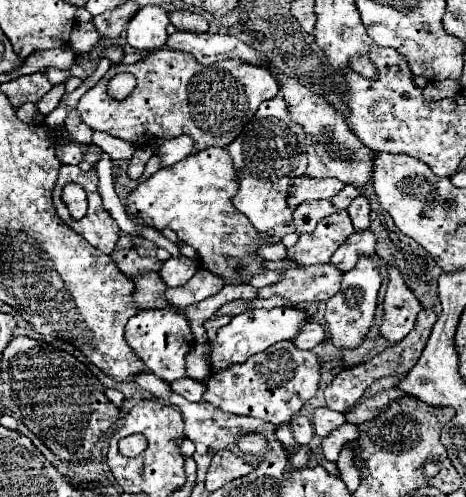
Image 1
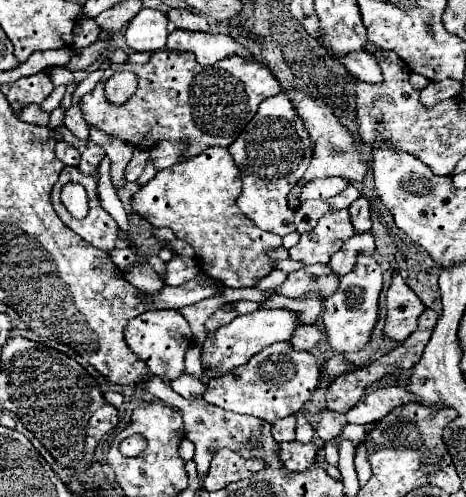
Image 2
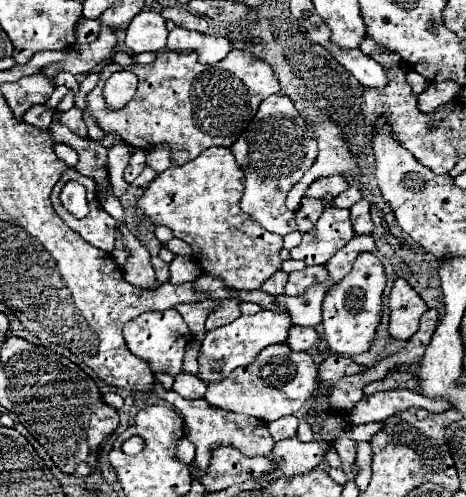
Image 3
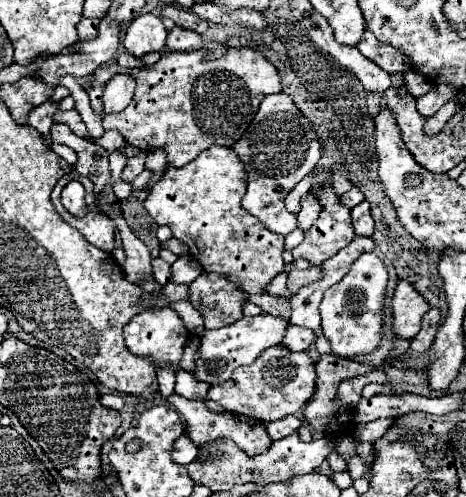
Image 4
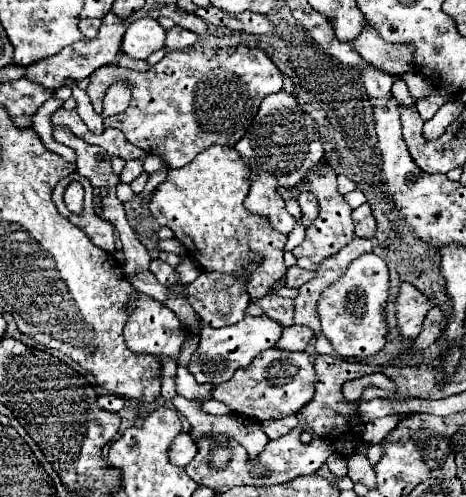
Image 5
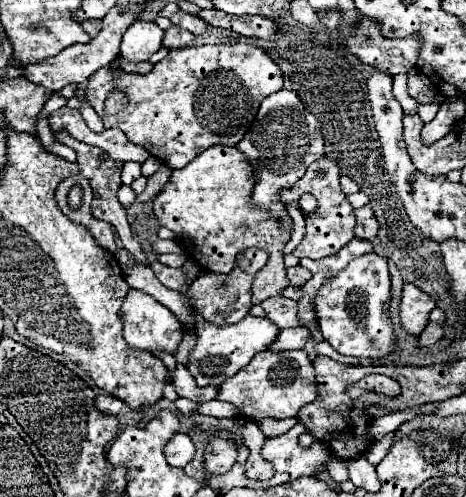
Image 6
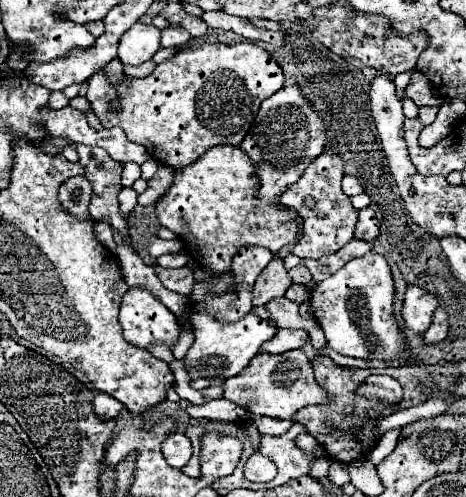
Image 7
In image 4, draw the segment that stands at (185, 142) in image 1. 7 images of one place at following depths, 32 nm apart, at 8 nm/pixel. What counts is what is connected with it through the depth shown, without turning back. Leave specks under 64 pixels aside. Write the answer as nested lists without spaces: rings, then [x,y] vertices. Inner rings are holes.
[[[154,150],[154,152],[148,152],[146,156],[146,168],[152,170],[152,172],[164,172],[168,168],[168,158],[166,158],[166,152],[164,150]]]

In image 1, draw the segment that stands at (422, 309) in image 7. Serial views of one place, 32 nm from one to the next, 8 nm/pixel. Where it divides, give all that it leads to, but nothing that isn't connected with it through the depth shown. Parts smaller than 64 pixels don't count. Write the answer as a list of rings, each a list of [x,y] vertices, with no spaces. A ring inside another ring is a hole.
[[[386,266],[388,288],[384,296],[384,316],[380,326],[380,336],[388,342],[402,340],[416,322],[418,312],[422,310],[416,296],[406,288],[400,272],[394,266]]]

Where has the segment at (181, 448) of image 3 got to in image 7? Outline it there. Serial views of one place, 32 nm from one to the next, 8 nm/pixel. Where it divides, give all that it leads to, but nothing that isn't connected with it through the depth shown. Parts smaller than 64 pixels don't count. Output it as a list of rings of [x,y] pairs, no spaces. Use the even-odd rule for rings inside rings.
[[[172,434],[168,436],[168,440],[164,440],[164,458],[168,460],[170,466],[174,468],[182,468],[186,466],[186,462],[192,458],[192,444],[190,438],[186,434]]]

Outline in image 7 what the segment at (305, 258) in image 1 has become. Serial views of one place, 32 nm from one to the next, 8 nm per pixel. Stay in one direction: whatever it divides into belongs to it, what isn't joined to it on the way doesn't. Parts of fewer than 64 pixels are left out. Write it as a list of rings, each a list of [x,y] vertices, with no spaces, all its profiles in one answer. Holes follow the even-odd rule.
[[[326,150],[324,154],[320,154],[308,168],[306,174],[290,188],[282,194],[280,202],[288,208],[294,208],[300,212],[300,216],[304,218],[304,236],[302,242],[294,246],[292,254],[296,254],[298,258],[312,258],[318,260],[322,256],[334,254],[338,252],[342,246],[346,246],[352,238],[354,238],[354,226],[358,220],[356,208],[350,204],[350,198],[342,192],[340,188],[340,180],[344,176],[344,162],[340,156],[336,156],[336,152]],[[312,196],[316,200],[316,206],[312,210],[304,208],[304,198]]]

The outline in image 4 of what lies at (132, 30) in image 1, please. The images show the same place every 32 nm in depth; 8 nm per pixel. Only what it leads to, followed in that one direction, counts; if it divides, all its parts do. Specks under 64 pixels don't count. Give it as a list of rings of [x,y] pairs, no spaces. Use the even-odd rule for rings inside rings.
[[[140,14],[136,16],[124,36],[124,48],[132,56],[142,56],[148,52],[160,52],[166,46],[168,30],[162,24],[162,18],[156,14]]]

